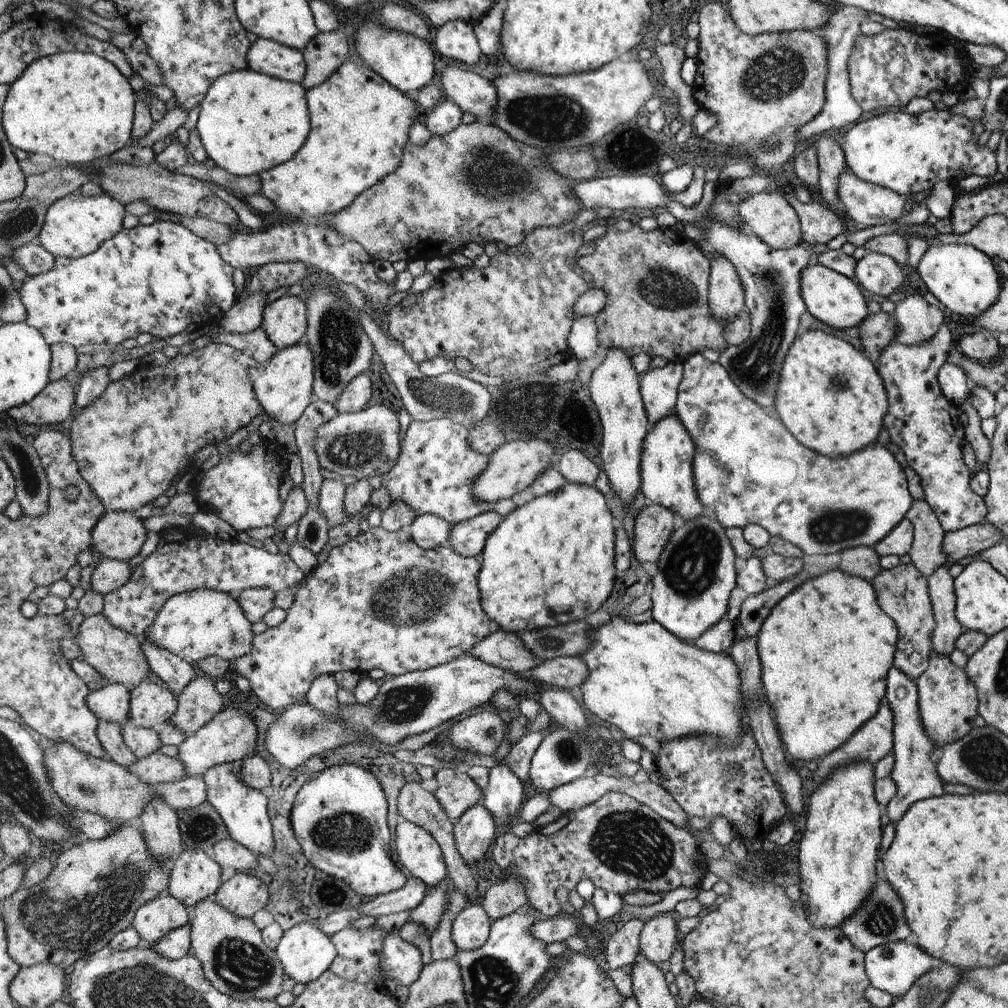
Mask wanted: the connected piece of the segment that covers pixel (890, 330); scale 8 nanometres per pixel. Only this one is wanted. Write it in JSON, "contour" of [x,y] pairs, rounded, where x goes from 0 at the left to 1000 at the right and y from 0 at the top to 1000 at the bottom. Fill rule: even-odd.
{"contour":[[[871,310],[863,312],[861,315],[852,323],[853,339],[865,353],[865,358],[869,358],[869,363],[873,359],[873,351],[879,347],[889,336],[891,331],[891,321],[886,312]]]}

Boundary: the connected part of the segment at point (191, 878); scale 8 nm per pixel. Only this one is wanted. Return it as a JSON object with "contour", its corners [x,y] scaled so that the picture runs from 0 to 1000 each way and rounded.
{"contour":[[[185,840],[174,855],[168,887],[190,900],[220,879],[224,867],[214,852],[204,848],[200,841]]]}

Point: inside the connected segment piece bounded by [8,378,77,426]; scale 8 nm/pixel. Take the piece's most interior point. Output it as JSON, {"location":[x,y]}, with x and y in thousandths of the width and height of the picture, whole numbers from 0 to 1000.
{"location":[56,400]}

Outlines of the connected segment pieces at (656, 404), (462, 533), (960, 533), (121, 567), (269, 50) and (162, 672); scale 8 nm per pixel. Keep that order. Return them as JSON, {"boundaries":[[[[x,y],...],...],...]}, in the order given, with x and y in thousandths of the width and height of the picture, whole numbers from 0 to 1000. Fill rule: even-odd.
{"boundaries":[[[[665,358],[659,365],[649,365],[635,381],[638,389],[639,405],[647,423],[657,415],[670,410],[673,383],[678,375],[678,359]]],[[[494,508],[474,510],[470,514],[460,516],[449,522],[447,532],[442,540],[459,553],[475,552],[482,543],[485,531],[499,519],[499,513]]],[[[977,518],[953,526],[938,527],[935,536],[935,548],[938,552],[938,560],[947,560],[995,536],[992,526]]],[[[97,554],[90,568],[89,581],[93,587],[102,591],[114,587],[127,577],[131,565],[127,557]]],[[[264,38],[254,40],[244,61],[246,67],[253,71],[296,83],[305,74],[305,62],[298,50]]],[[[147,635],[141,636],[141,645],[145,649],[150,668],[157,671],[159,675],[163,675],[163,679],[175,690],[178,690],[179,687],[196,670],[192,659],[187,658],[185,655],[170,649],[167,645],[155,641],[155,639],[149,639]]]]}

